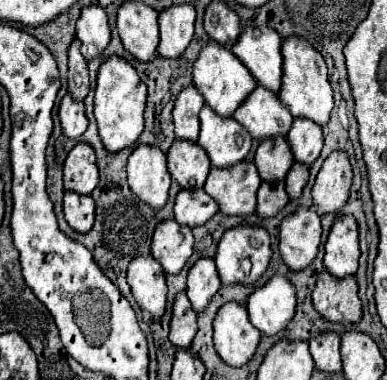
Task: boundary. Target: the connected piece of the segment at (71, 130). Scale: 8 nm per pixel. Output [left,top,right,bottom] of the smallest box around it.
[58,95,88,139]

